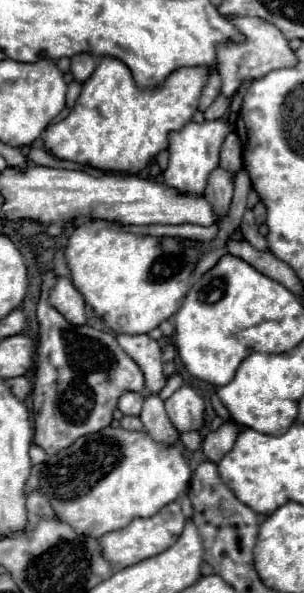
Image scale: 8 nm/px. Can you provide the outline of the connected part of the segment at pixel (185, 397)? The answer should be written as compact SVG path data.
M181 386L165 400L165 410L179 432L197 430L203 424L205 402L191 386Z

